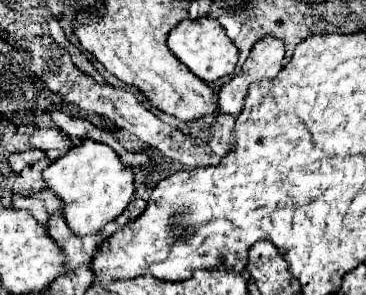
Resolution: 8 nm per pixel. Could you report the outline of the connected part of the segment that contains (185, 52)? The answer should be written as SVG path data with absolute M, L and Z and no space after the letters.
M198 18L198 20L182 20L172 32L168 34L168 46L198 78L214 84L226 76L232 76L238 62L238 50L232 40L226 36L224 28L214 18Z

